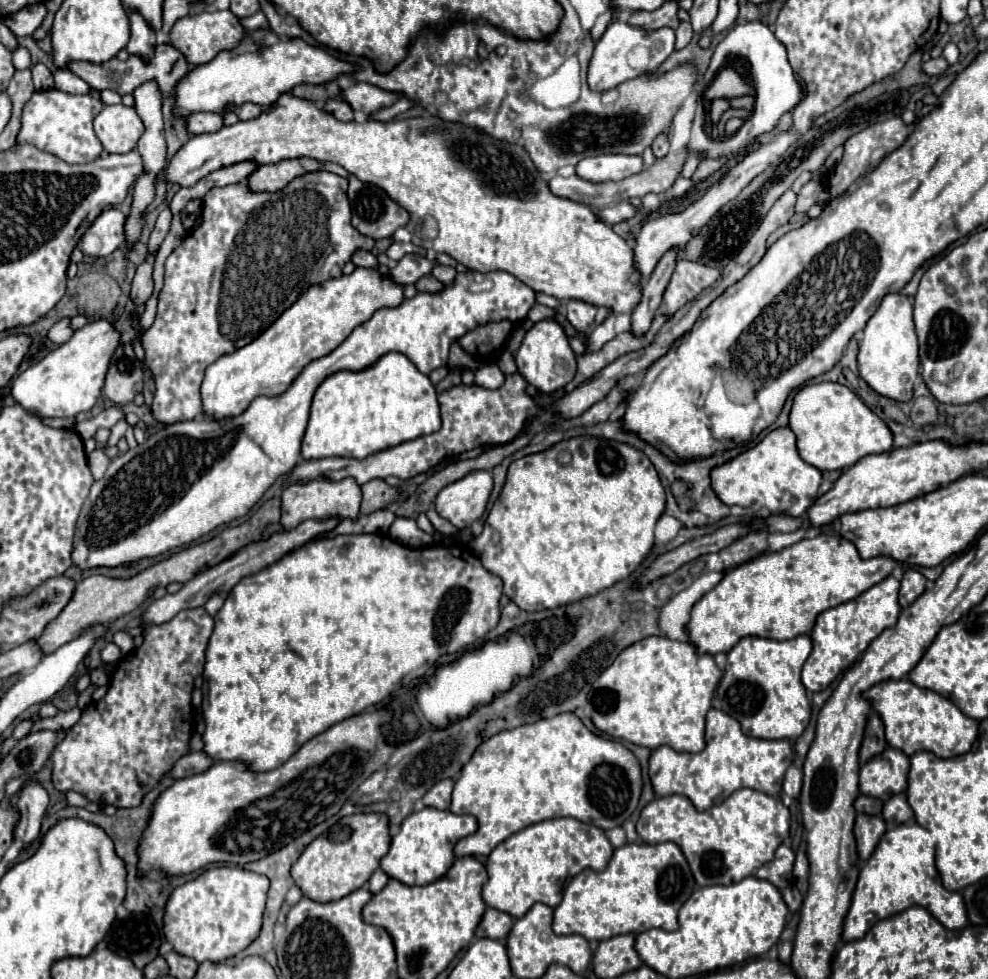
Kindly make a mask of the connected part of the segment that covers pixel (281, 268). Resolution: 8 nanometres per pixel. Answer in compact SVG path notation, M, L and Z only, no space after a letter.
M314 171L292 179L276 193L252 192L245 183L214 187L204 197L202 223L166 259L164 287L158 295L154 323L140 333L146 363L156 381L152 413L156 421L170 425L202 417L200 383L208 365L220 355L232 353L262 331L266 331L310 285L342 275L342 267L358 249L372 249L374 239L356 233L350 225L350 203L346 197L348 179Z

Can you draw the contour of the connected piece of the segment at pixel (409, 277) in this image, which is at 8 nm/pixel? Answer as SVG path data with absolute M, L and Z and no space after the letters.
M404 255L392 269L388 267L384 271L384 275L398 285L410 285L410 283L416 283L420 277L428 275L434 265L436 265L436 261L430 261L426 257Z

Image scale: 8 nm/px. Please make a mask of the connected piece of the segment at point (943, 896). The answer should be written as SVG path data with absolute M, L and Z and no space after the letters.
M902 823L884 833L874 855L866 861L860 871L856 891L852 897L852 907L844 921L844 941L862 939L872 925L878 921L896 915L912 905L920 905L928 909L946 929L962 929L968 923L964 899L956 891L944 889L940 881L940 873L934 863L936 839L932 833L918 823Z

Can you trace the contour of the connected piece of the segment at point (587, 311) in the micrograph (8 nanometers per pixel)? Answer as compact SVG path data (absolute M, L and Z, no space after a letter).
M570 299L570 301L566 301L566 305L564 305L564 313L566 313L568 321L572 323L572 327L576 329L578 337L584 337L584 335L588 333L588 329L592 327L592 323L594 323L596 307L594 307L594 305L588 305L588 303L584 303L584 301Z

